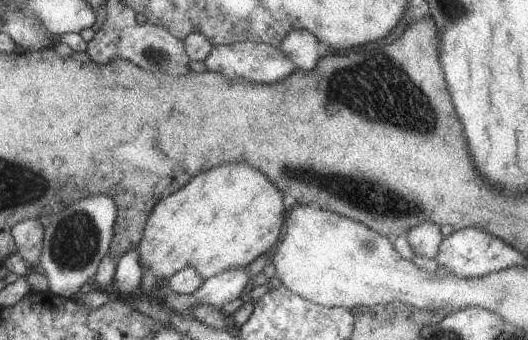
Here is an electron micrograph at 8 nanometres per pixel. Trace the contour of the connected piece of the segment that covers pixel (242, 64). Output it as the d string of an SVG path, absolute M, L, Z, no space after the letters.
M251 41L214 46L203 62L206 69L212 72L220 72L228 78L238 76L238 78L254 80L254 82L278 82L293 72L295 68L276 46Z

